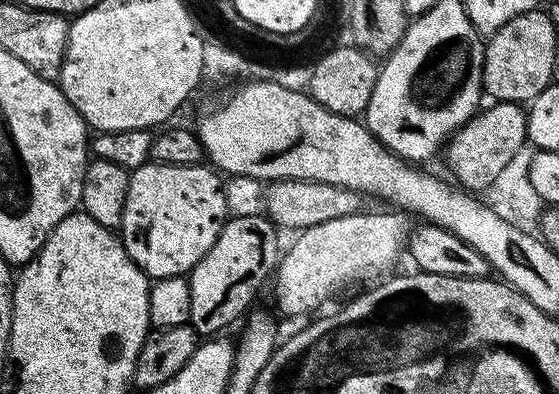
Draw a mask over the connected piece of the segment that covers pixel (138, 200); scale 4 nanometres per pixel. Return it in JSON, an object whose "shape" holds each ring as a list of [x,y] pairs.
{"shape":[[[154,161],[131,172],[121,238],[129,257],[152,280],[170,275],[186,276],[205,257],[213,241],[217,241],[229,218],[225,183],[218,177],[207,165],[190,167]]]}

